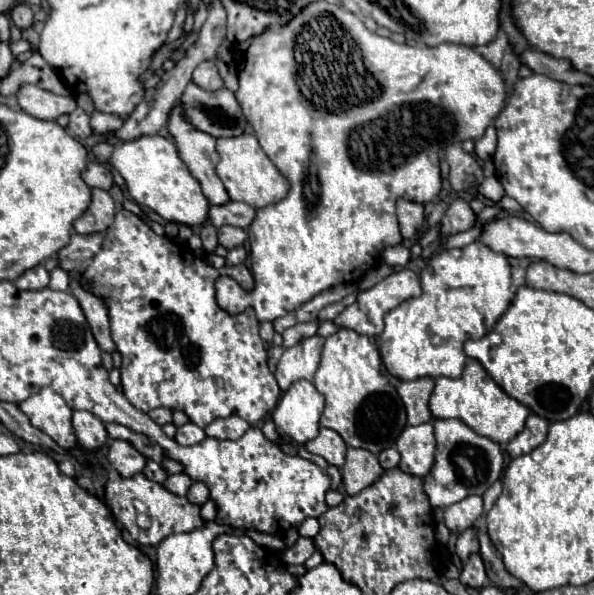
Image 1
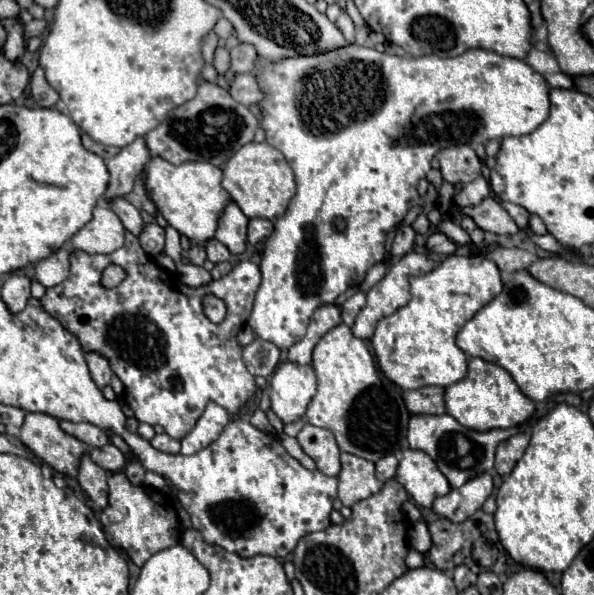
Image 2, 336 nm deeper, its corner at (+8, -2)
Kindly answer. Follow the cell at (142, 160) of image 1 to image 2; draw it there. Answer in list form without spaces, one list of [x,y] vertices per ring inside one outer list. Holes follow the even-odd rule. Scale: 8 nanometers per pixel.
[[[152,158],[146,166],[146,188],[152,190],[154,204],[164,214],[168,224],[180,234],[188,236],[196,244],[204,244],[214,238],[218,220],[232,202],[230,194],[222,188],[222,170],[208,162],[184,162],[174,166],[162,158]]]

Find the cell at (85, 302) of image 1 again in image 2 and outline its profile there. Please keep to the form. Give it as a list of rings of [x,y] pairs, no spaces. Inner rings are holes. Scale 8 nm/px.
[[[86,352],[86,362],[88,362],[88,368],[90,368],[90,376],[94,380],[94,384],[98,388],[104,388],[110,384],[110,378],[112,378],[112,370],[110,370],[110,364],[106,358],[102,358],[100,354],[94,354],[94,352]]]

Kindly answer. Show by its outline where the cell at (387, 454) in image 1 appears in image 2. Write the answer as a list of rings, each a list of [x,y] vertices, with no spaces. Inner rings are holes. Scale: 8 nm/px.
[[[388,454],[388,456],[382,456],[378,462],[376,462],[376,478],[380,482],[386,482],[390,478],[396,476],[396,468],[398,468],[398,458],[394,454]]]

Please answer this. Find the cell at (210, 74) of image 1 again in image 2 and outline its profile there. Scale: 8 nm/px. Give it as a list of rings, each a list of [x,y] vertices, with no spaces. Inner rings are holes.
[[[238,74],[234,82],[230,82],[230,96],[244,106],[260,104],[260,100],[264,98],[264,94],[260,92],[258,80],[252,74]]]

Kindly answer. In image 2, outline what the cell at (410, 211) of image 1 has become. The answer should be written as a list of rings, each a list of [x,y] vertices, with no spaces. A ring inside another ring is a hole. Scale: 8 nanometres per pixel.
[[[410,226],[398,228],[396,238],[392,242],[392,248],[390,248],[390,254],[396,256],[396,258],[408,254],[412,250],[412,246],[414,246],[414,238],[416,238],[416,234],[414,234],[414,230]]]

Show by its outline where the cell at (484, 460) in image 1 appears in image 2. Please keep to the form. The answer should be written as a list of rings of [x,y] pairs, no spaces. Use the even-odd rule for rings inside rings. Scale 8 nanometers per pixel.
[[[412,414],[410,416],[410,426],[408,426],[408,442],[412,450],[422,450],[430,458],[436,460],[438,470],[450,480],[452,488],[460,488],[466,480],[472,476],[478,476],[482,472],[490,472],[494,466],[494,452],[496,446],[510,438],[516,430],[488,430],[488,432],[478,432],[464,428],[460,422],[456,422],[450,414],[442,416],[424,416],[424,414]]]

